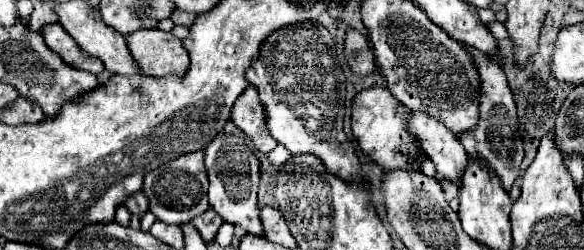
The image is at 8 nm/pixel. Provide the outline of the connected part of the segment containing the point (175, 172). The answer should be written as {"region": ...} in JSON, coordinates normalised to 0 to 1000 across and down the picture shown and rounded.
{"region":[[[348,604],[310,620],[310,636],[296,636],[296,652],[283,652],[283,668],[272,668],[269,684],[248,700],[245,772],[255,796],[259,852],[279,892],[317,900],[330,868],[351,852],[358,836],[358,812],[354,812],[354,692],[348,660]]]}

